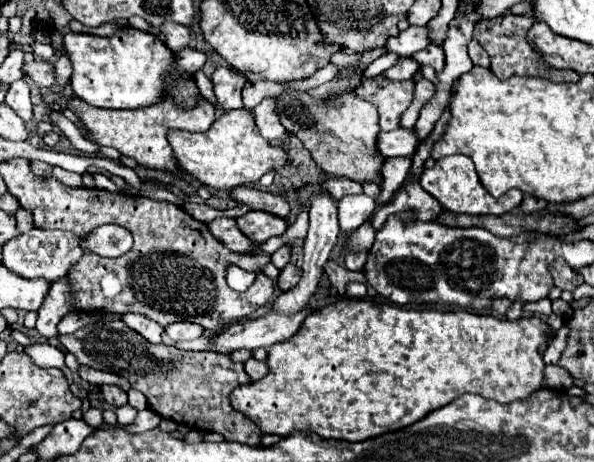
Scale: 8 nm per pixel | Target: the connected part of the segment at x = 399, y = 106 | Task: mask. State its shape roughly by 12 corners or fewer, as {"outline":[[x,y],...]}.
{"outline":[[377,76],[355,90],[377,106],[381,130],[401,128],[413,102],[413,80]]}

